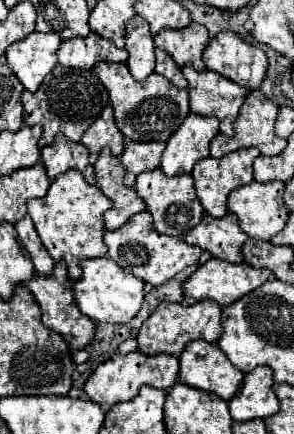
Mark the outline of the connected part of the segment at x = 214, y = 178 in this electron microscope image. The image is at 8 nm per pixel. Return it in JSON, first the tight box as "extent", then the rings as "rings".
{"extent":[193,148,259,218],"rings":[[[241,148],[235,152],[225,154],[223,158],[215,160],[211,156],[203,158],[199,164],[193,168],[193,178],[195,178],[195,194],[199,202],[203,204],[205,212],[213,218],[223,218],[227,214],[227,196],[231,190],[245,186],[253,180],[253,160],[259,156],[257,148]]]}

